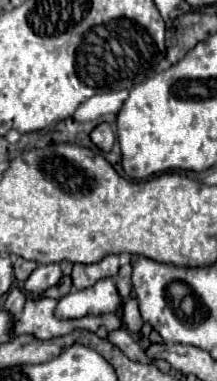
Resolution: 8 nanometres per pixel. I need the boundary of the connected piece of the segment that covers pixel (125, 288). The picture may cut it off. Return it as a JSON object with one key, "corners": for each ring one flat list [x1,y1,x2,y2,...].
{"corners":[[121,257,121,269,119,269,119,275,115,277,115,283,117,283,117,291,121,295,121,299,127,299,129,293,131,293,131,261,129,257]]}

